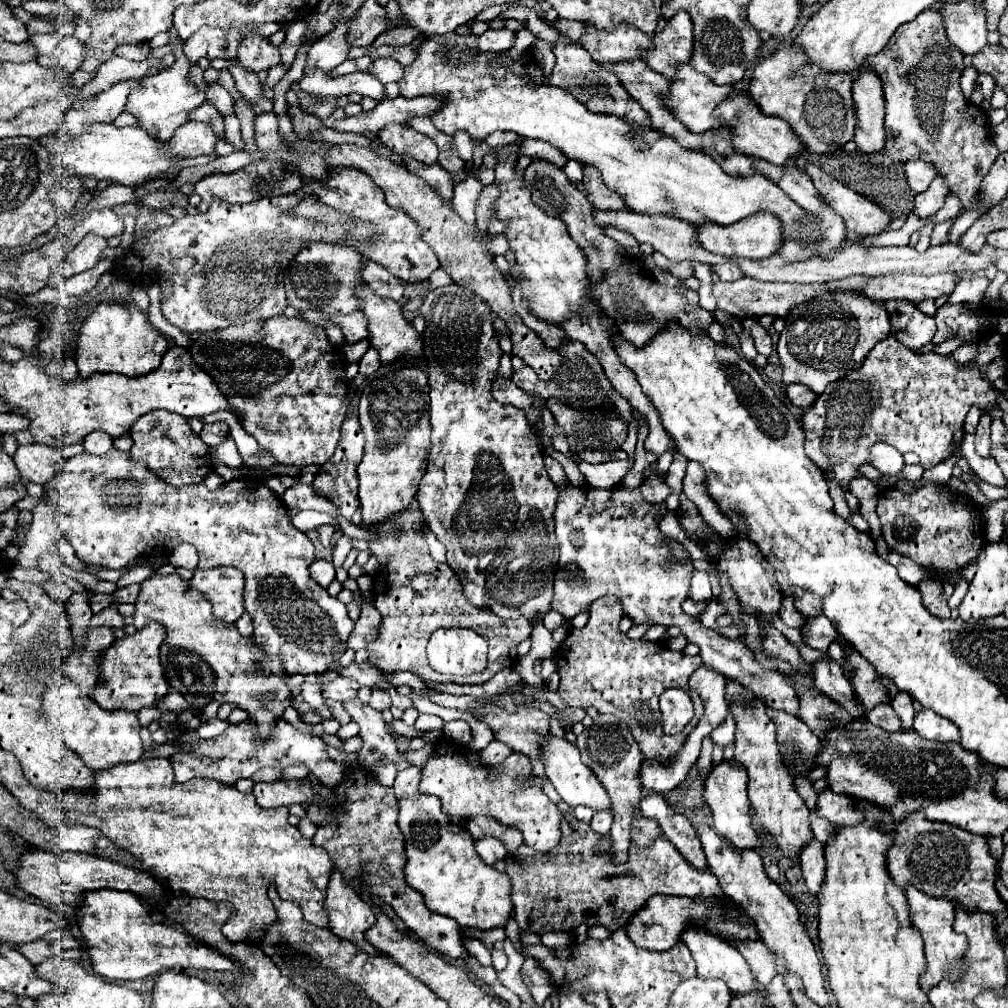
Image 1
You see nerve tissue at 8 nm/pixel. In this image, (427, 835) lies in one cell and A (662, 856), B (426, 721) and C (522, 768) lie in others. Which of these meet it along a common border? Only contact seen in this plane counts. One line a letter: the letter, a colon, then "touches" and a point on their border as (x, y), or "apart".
A: touches (511, 892)
B: apart
C: touches (432, 795)

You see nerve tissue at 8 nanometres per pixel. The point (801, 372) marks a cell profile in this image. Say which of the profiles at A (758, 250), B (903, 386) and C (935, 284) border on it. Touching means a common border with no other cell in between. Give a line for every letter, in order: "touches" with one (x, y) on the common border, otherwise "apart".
A: apart
B: touches (855, 369)
C: touches (866, 298)

